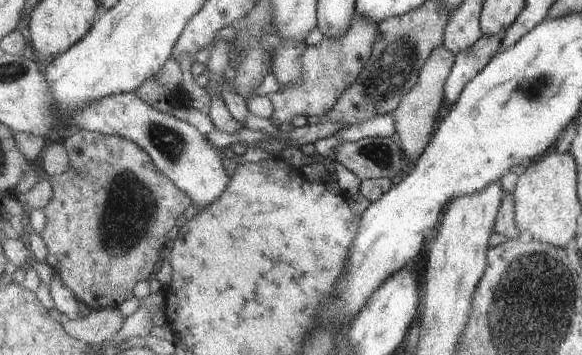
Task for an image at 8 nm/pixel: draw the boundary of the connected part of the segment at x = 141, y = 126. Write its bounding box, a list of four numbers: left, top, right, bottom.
[71,91,231,211]

